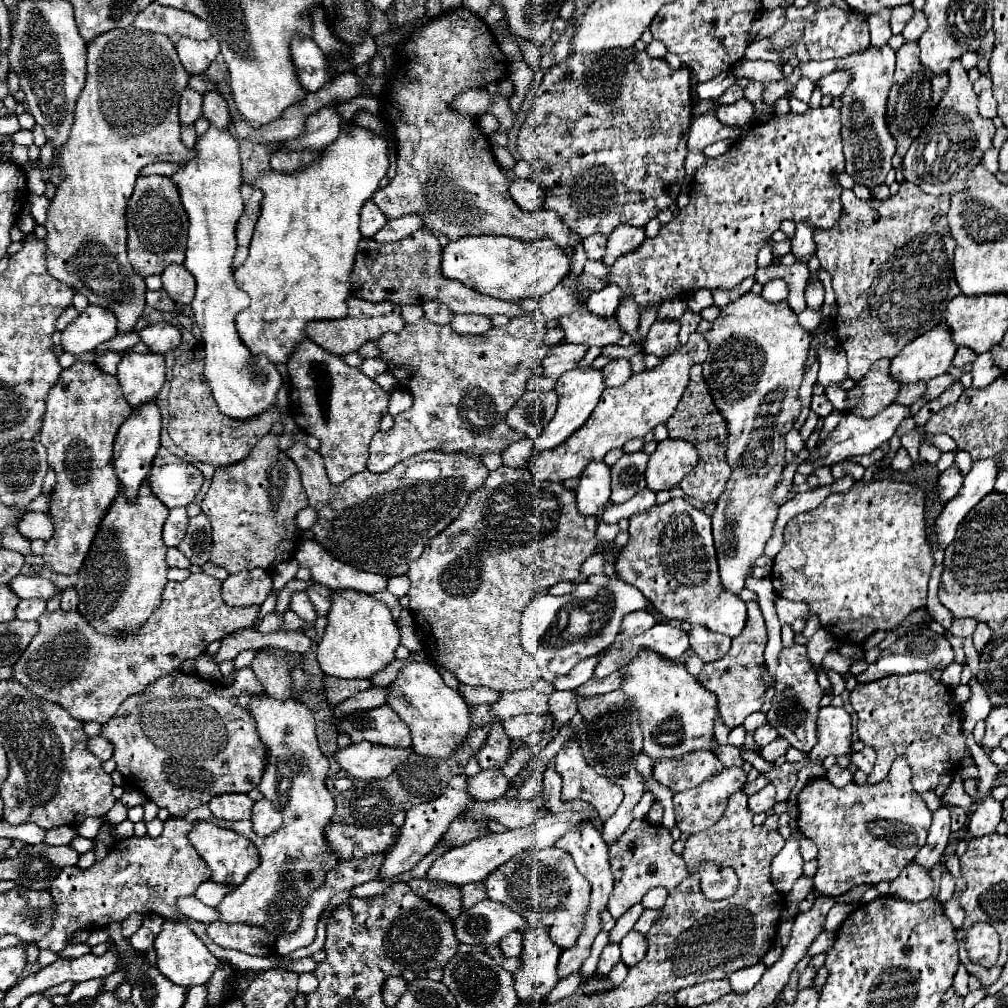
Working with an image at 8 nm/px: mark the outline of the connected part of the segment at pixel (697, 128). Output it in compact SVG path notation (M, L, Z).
M715 105L713 109L709 109L705 115L693 117L691 129L689 129L689 141L687 141L687 149L689 151L703 151L705 145L715 143L719 139L739 139L741 135L735 135L735 131L731 127L721 125L721 121L715 115L715 109L719 105Z

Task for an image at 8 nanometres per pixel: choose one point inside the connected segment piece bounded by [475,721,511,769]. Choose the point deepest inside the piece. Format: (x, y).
(496, 749)

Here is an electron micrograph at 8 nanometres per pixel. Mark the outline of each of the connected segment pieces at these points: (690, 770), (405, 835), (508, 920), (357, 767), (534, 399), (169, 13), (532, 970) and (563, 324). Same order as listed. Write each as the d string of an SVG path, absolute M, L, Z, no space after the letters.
M699 749L695 753L687 753L687 757L659 761L653 769L653 777L673 793L679 793L689 787L697 787L721 769L723 763L713 753Z
M459 775L459 777L449 781L449 785L441 793L441 797L437 797L431 803L411 807L407 811L405 825L401 827L399 841L393 845L393 849L387 853L387 857L383 861L379 879L389 879L393 875L399 875L399 873L405 873L405 871L413 869L427 853L433 851L433 847L439 843L443 833L449 829L451 821L457 819L467 809L467 805L471 805L471 801L473 801L473 797L467 793L467 775Z
M485 899L475 903L455 919L455 937L471 945L495 945L511 931L525 927L525 919L507 905Z
M351 743L333 753L339 767L355 779L381 779L407 759L409 749L395 749L371 743Z
M525 391L507 413L507 425L531 439L539 437L557 409L555 391Z
M153 1L145 11L141 11L135 17L133 23L137 29L143 31L153 31L169 37L173 43L177 43L181 37L191 37L191 39L209 39L211 31L205 21L195 17L193 13L163 7L157 1Z
M535 927L523 935L519 973L513 973L517 997L523 1003L541 1003L557 985L557 959L561 949L551 943L545 929Z
M585 307L559 319L559 327L565 331L565 341L581 345L611 345L623 335L623 329L615 317L591 315Z

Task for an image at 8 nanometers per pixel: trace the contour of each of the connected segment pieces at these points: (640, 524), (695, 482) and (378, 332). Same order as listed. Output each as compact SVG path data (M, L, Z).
M677 497L631 517L629 523L629 543L615 563L621 581L639 589L667 619L705 625L729 637L743 633L747 621L745 603L721 587L709 515Z
M694 365L690 370L689 385L683 393L681 403L675 409L675 413L669 417L665 427L671 439L691 441L699 451L697 467L683 477L679 487L685 491L685 495L709 503L715 501L725 491L725 483L731 477L731 465L727 465L727 457L723 453L727 445L727 421L723 421L723 415L719 413L719 409L715 409L709 389L702 380L704 380L702 365Z
M347 297L347 307L349 307L349 313L343 319L311 321L311 323L307 323L305 335L311 341L315 341L319 347L323 347L325 351L329 351L333 355L345 355L345 353L351 353L351 351L359 349L363 343L381 337L387 331L399 333L405 327L405 321L401 317L401 307L391 303L391 301L371 303L371 301L357 299L357 297Z

